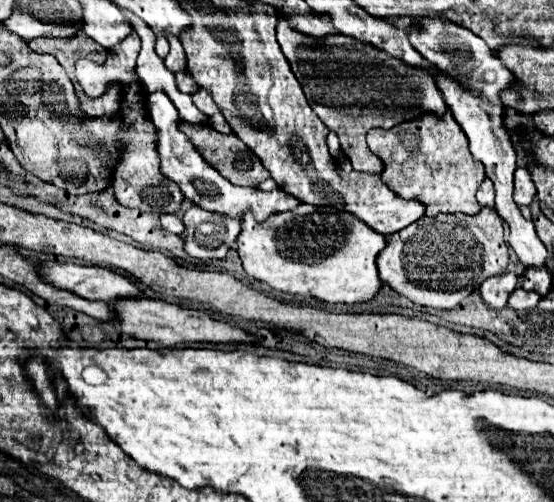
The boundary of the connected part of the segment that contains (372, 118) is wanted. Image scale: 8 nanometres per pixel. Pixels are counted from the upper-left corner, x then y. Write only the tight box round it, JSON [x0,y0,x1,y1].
[277,21,445,171]

